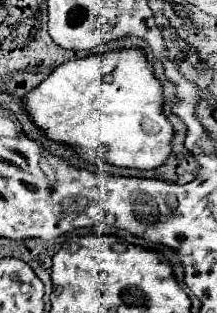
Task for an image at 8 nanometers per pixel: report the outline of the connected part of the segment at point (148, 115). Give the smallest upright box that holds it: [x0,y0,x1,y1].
[21,50,173,170]

